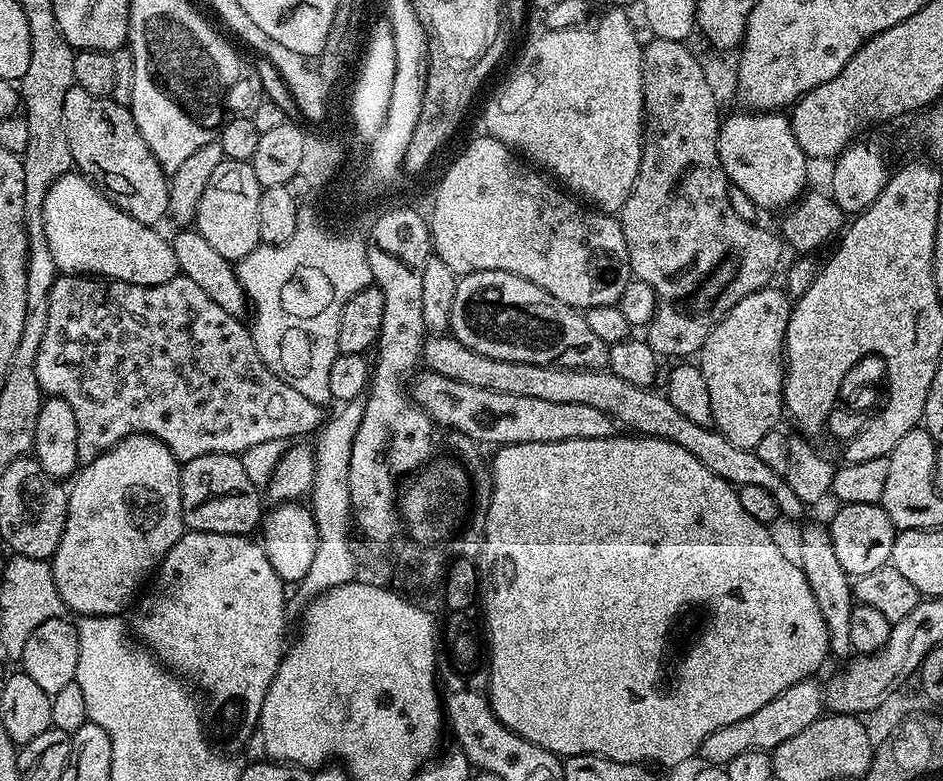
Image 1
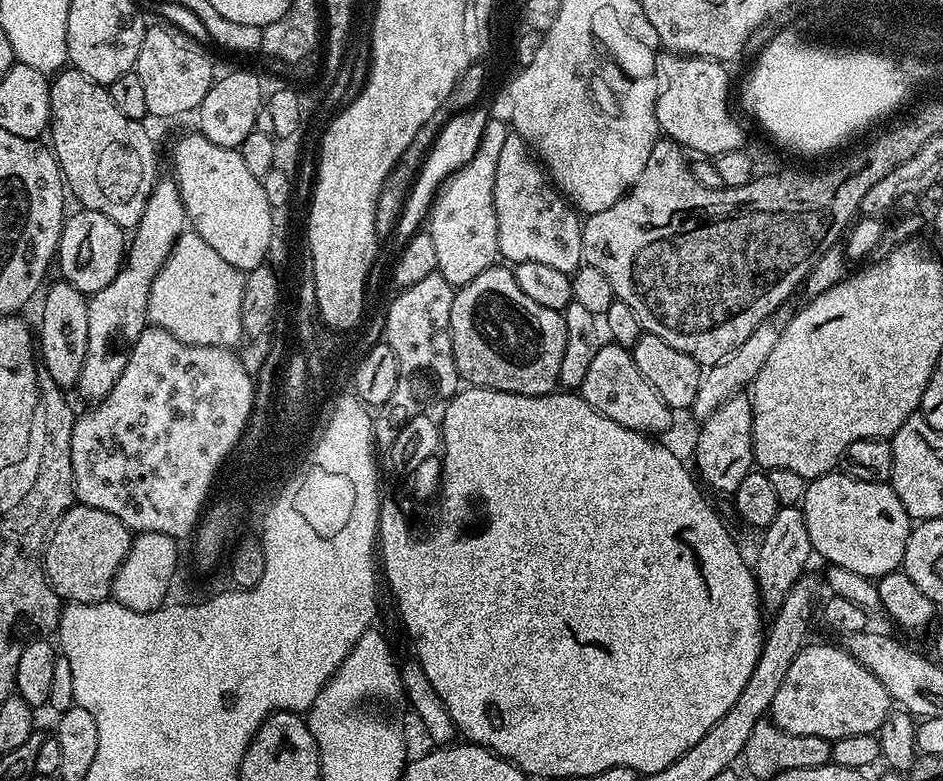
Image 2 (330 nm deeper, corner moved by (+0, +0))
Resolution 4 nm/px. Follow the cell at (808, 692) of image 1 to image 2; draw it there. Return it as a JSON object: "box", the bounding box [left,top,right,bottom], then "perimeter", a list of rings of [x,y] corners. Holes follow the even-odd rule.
{"box":[770,643,894,740],"perimeter":[[[805,643],[790,662],[770,709],[770,719],[782,730],[799,736],[841,740],[879,733],[882,722],[893,711],[894,701],[886,686],[848,652],[847,647]]]}

